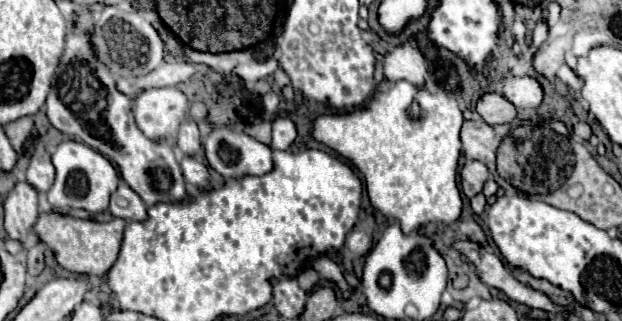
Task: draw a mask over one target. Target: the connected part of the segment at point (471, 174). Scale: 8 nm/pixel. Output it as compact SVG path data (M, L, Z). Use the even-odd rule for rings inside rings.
M478 160L466 162L460 170L460 186L462 186L464 196L472 198L478 192L482 192L486 178L488 178L488 168L482 162L478 162Z

